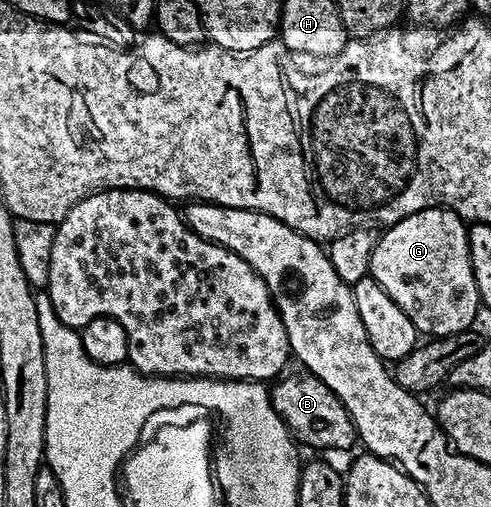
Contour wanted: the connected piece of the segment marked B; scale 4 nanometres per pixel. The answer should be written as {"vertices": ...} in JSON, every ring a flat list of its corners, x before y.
{"vertices":[[289,374,280,377,270,387,269,393,277,416,281,416,295,442,304,442,315,450,347,450,351,445,356,445,355,425,351,423,349,412,339,397,315,374]]}

